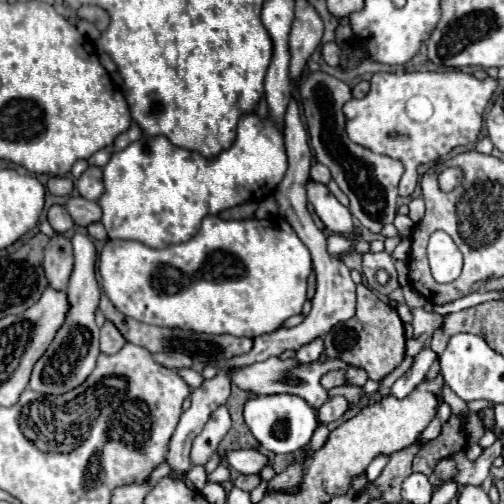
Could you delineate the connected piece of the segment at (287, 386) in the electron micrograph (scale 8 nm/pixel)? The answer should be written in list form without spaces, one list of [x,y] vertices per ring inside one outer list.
[[[268,358],[264,362],[256,362],[248,368],[242,368],[242,370],[236,370],[232,374],[232,382],[254,394],[254,396],[270,396],[270,394],[294,394],[294,396],[300,396],[304,398],[314,410],[318,410],[326,400],[330,400],[330,394],[326,388],[322,388],[320,384],[320,378],[330,372],[330,370],[338,370],[338,368],[346,368],[346,376],[348,376],[348,384],[356,384],[356,386],[364,386],[368,376],[362,368],[350,368],[346,362],[342,362],[340,358],[320,358],[316,362],[310,362],[310,364],[300,364],[298,360],[294,358]]]

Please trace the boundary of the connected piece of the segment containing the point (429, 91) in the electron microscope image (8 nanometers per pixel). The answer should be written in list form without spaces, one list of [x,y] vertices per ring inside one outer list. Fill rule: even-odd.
[[[462,70],[404,72],[404,74],[378,72],[370,78],[370,92],[364,98],[360,100],[352,98],[348,104],[344,104],[344,114],[348,118],[346,130],[352,142],[370,148],[376,154],[400,160],[404,164],[400,196],[410,196],[416,188],[416,168],[420,164],[438,160],[456,146],[476,142],[482,130],[482,114],[496,88],[498,88],[496,78],[478,80]],[[412,98],[424,100],[422,112],[416,112],[416,100]]]

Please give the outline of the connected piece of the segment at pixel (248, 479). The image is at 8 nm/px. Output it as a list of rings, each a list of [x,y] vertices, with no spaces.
[[[240,474],[236,480],[234,480],[234,486],[236,488],[240,488],[240,490],[246,490],[246,492],[250,492],[250,490],[254,490],[258,484],[260,484],[260,476],[244,476],[244,474]]]

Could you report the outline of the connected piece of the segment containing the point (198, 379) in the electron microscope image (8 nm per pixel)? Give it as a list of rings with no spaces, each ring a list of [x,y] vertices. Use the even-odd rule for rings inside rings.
[[[182,368],[182,370],[178,370],[178,374],[192,386],[192,388],[198,388],[200,384],[202,384],[202,376],[196,372],[196,370],[192,370],[192,368]]]

